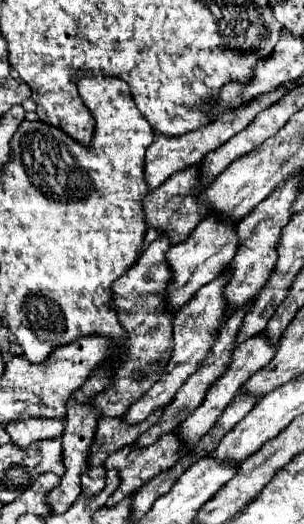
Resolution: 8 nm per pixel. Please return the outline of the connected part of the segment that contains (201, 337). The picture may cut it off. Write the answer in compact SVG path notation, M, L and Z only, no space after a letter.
M223 277L221 279L213 279L213 283L207 283L205 287L201 287L187 305L183 305L179 311L175 311L173 337L177 339L177 349L171 353L171 359L169 359L169 363L165 367L169 371L165 371L161 375L161 379L137 403L133 403L133 407L129 407L129 411L121 419L125 419L127 423L141 423L141 421L145 421L151 415L151 411L171 403L171 399L175 397L177 389L185 383L185 379L197 371L199 363L209 353L211 343L215 341L219 325L221 325L221 319L223 319L223 311L225 311L225 305L227 305L225 297L223 297L223 285L225 285Z

